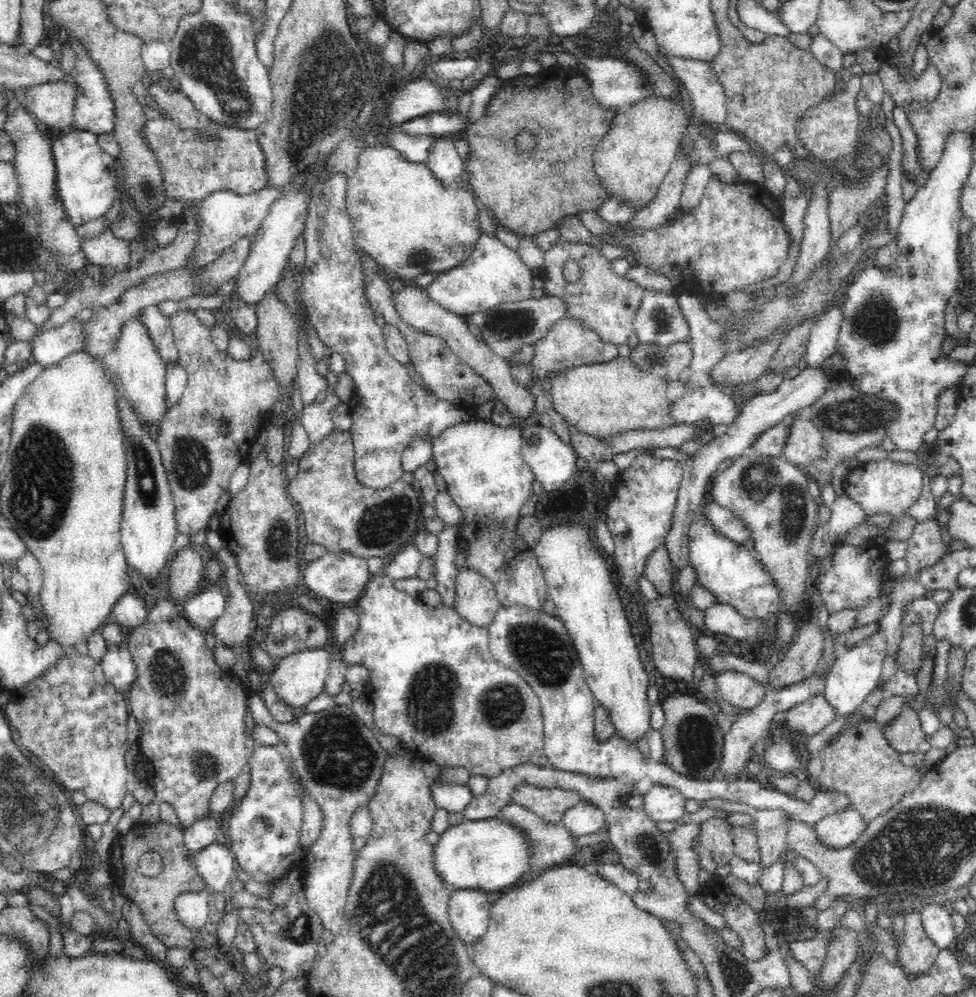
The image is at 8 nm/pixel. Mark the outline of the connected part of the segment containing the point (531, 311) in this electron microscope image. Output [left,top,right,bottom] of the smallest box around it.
[466,294,567,361]

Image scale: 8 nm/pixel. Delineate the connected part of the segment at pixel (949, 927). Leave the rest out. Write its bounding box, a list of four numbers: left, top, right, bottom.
[921,903,960,950]

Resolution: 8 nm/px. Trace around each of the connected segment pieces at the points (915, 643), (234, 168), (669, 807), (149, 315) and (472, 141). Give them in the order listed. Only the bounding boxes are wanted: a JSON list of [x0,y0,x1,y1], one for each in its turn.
[[896,623,924,674],[140,88,267,201],[643,785,687,822],[138,305,179,366],[464,64,617,236]]

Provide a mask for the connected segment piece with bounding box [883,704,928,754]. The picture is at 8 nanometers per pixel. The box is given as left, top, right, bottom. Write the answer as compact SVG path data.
M905 704L894 722L883 726L884 737L896 751L914 752L919 750L921 740L928 738L920 724L918 710Z

